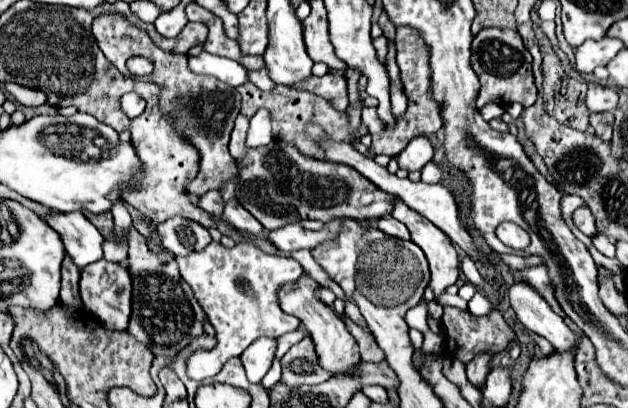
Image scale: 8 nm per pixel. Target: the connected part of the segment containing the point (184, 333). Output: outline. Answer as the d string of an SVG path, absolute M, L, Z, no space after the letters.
M128 229L124 239L128 239L128 271L132 277L132 315L128 333L144 343L156 357L176 359L180 349L184 349L194 337L206 333L206 313L190 285L180 277L174 257L168 253L152 253L138 231Z

